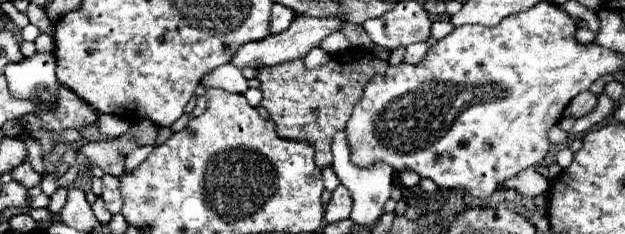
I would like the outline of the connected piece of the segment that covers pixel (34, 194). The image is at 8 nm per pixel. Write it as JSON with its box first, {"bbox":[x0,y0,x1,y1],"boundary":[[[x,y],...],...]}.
{"bbox":[28,187,50,209],"boundary":[[[32,187],[32,191],[28,191],[28,203],[30,203],[30,207],[34,207],[34,209],[36,209],[36,207],[48,207],[50,197],[46,197],[40,187]]]}

